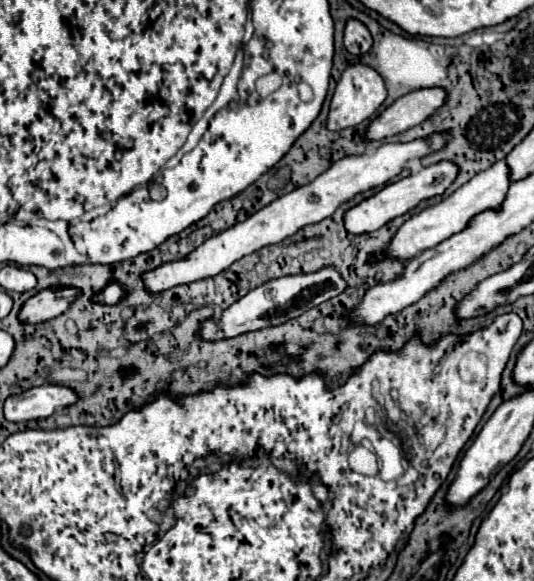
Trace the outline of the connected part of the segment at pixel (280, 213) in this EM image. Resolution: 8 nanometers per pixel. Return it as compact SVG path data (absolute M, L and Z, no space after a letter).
M438 132L432 134L430 140L414 140L414 142L400 142L400 144L382 144L374 154L362 154L362 156L346 156L338 162L334 162L324 174L320 174L314 182L284 194L280 198L276 198L274 202L270 202L268 206L264 206L262 210L258 210L256 214L252 214L246 222L240 222L212 238L208 238L202 246L198 246L194 252L190 252L184 260L178 262L168 262L158 266L152 272L146 272L142 276L148 292L164 292L168 288L174 288L178 284L188 284L194 280L202 280L208 276L216 276L220 272L224 272L226 268L230 268L232 262L240 260L246 254L252 254L268 244L276 244L282 242L284 238L296 234L300 228L308 226L308 224L316 224L328 216L334 214L334 210L354 198L360 192L366 192L374 186L384 186L388 180L392 180L394 176L400 174L402 166L412 160L412 158L422 158L434 150L440 150L446 146L448 134Z

